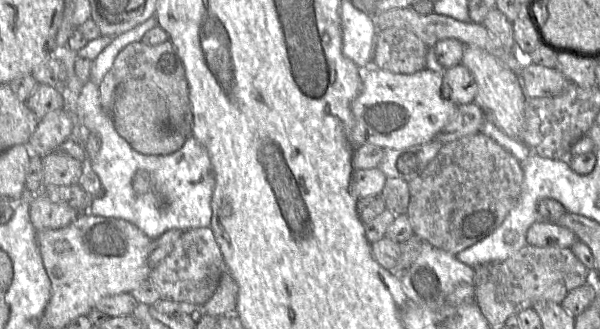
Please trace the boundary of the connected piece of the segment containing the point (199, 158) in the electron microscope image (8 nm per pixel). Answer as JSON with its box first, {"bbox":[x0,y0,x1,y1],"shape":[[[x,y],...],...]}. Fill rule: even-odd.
{"bbox":[88,126,215,240],"shape":[[[110,126],[109,132],[110,132],[110,138],[106,138],[106,142],[104,142],[103,137],[99,134],[99,137],[101,139],[101,148],[95,158],[88,159],[88,166],[91,167],[93,171],[98,175],[102,184],[102,192],[100,193],[100,196],[96,196],[93,199],[93,202],[91,204],[88,213],[96,216],[119,218],[119,219],[126,220],[134,224],[136,227],[138,227],[151,240],[160,237],[163,233],[165,233],[168,230],[187,231],[190,229],[205,228],[210,226],[211,216],[212,216],[211,199],[215,187],[215,175],[207,150],[198,142],[198,140],[194,136],[190,135],[189,137],[187,137],[183,146],[179,150],[175,151],[174,153],[168,155],[144,155],[135,151],[129,145],[129,143],[117,133],[114,126]],[[138,170],[147,170],[153,176],[153,186],[144,195],[137,195],[132,188],[132,179],[134,174]]]}

